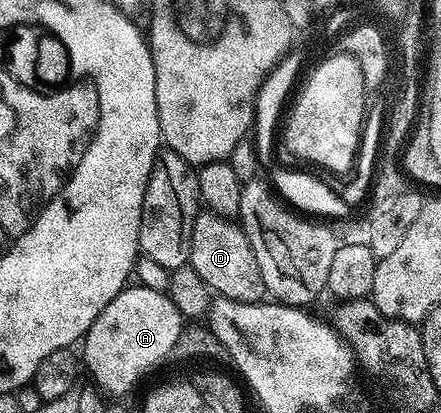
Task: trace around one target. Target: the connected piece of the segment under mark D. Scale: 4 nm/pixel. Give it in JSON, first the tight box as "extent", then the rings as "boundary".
{"extent":[188,211,267,305],"boundary":[[[208,211],[198,212],[193,224],[188,264],[200,275],[207,289],[218,297],[244,305],[266,300],[267,290],[263,283],[263,271],[259,271],[259,259],[255,259],[255,251],[251,251],[247,235],[236,220]]]}

